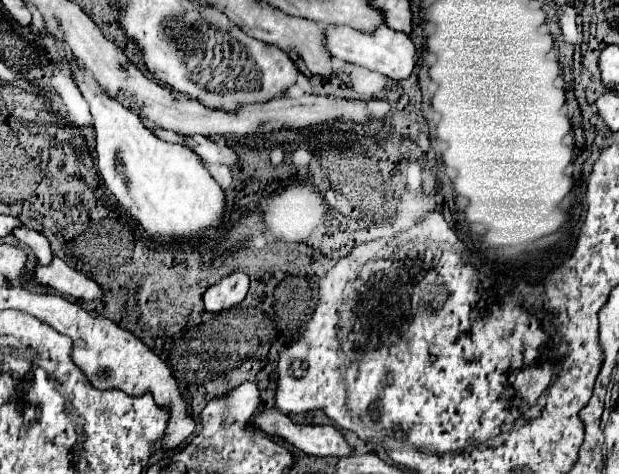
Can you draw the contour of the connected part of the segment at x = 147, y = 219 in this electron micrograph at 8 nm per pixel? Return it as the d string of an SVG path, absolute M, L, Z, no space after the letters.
M66 53L72 77L90 105L96 129L98 167L106 187L116 201L140 221L148 233L162 237L194 235L196 231L216 227L224 215L224 191L204 169L200 157L184 145L166 143L150 133L136 113L108 97L98 81L86 71L74 53Z

